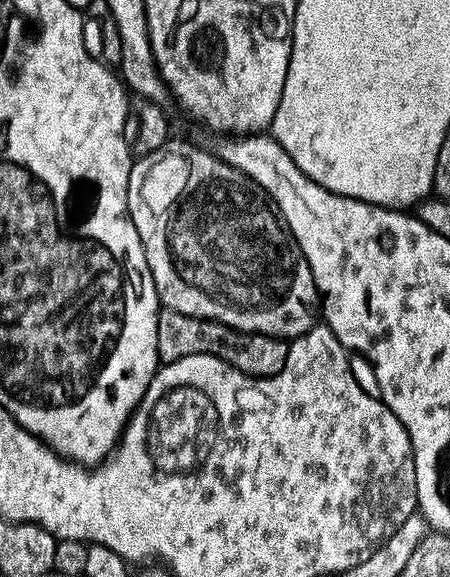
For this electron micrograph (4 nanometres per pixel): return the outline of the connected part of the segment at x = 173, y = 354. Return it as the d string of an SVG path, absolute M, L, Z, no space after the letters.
M161 307L158 314L158 358L161 364L178 362L178 358L190 358L190 354L210 354L234 366L234 370L261 380L284 369L288 357L288 345L289 341L281 340L278 336L243 332L217 320L178 314L178 310Z

